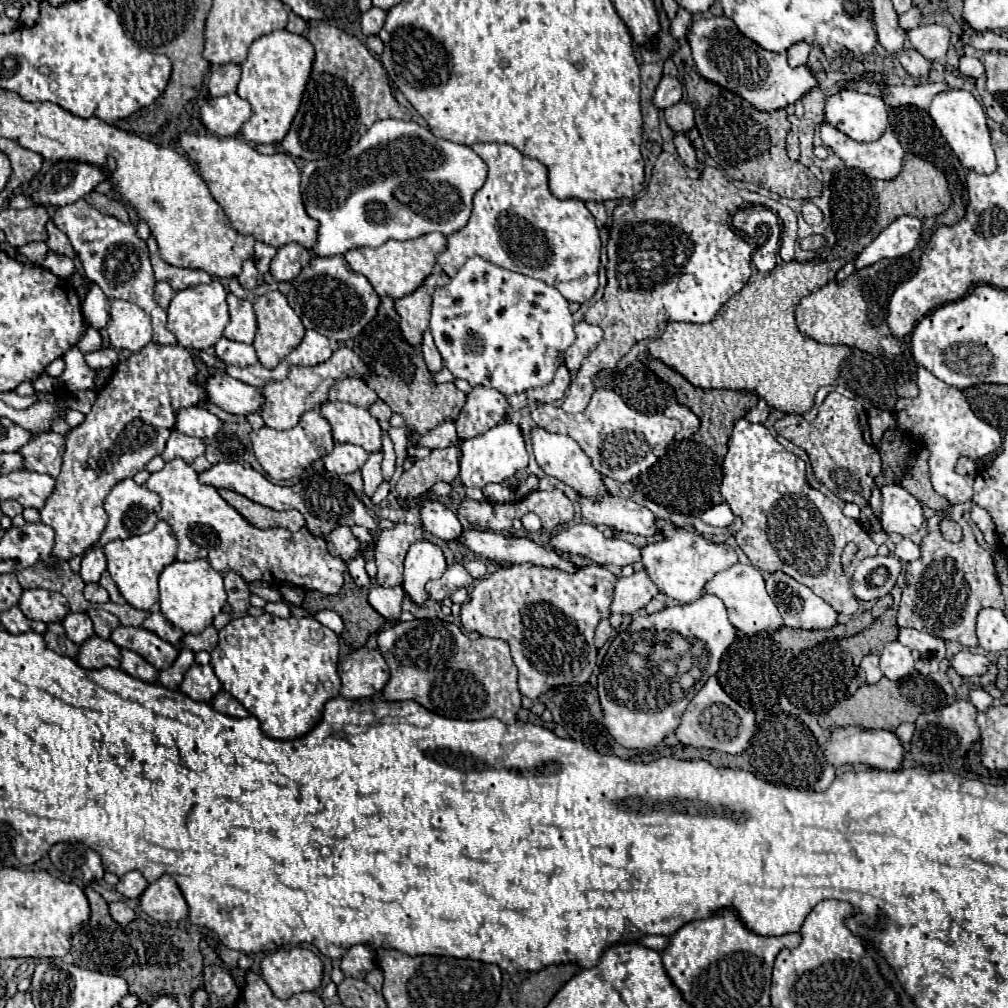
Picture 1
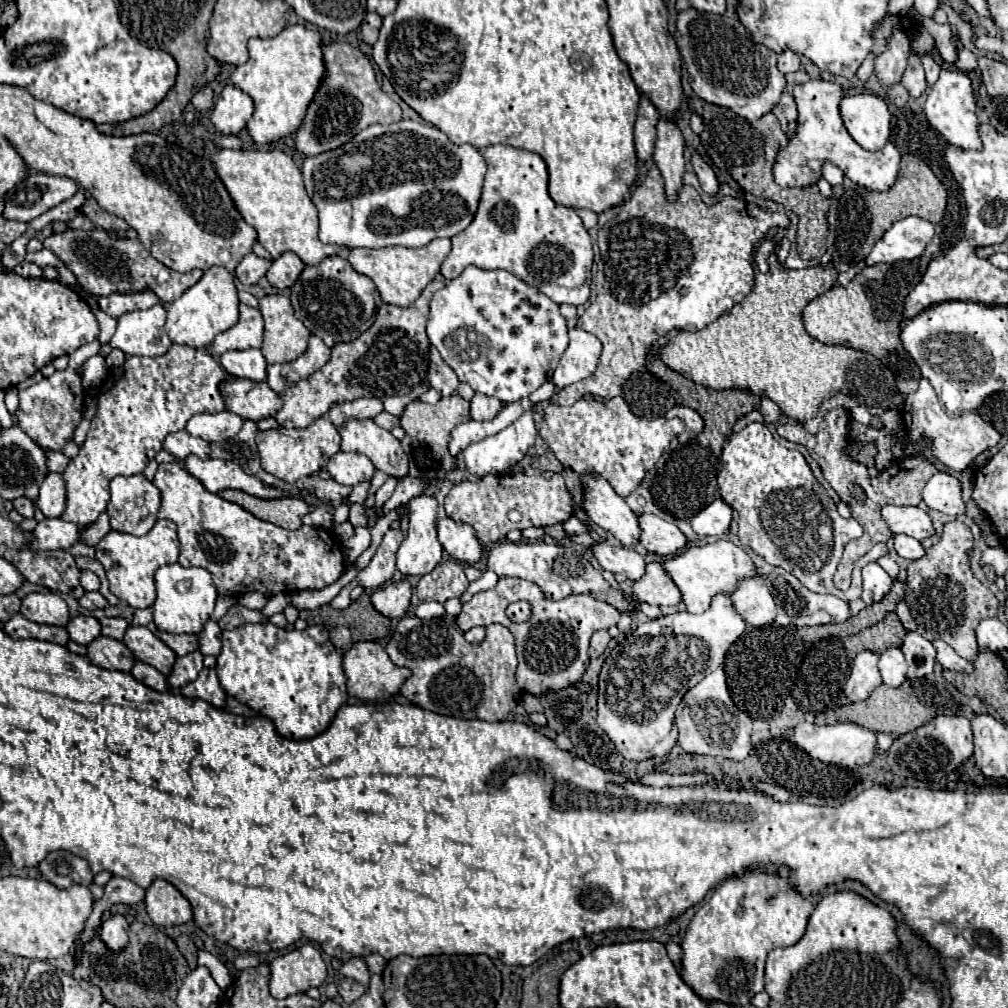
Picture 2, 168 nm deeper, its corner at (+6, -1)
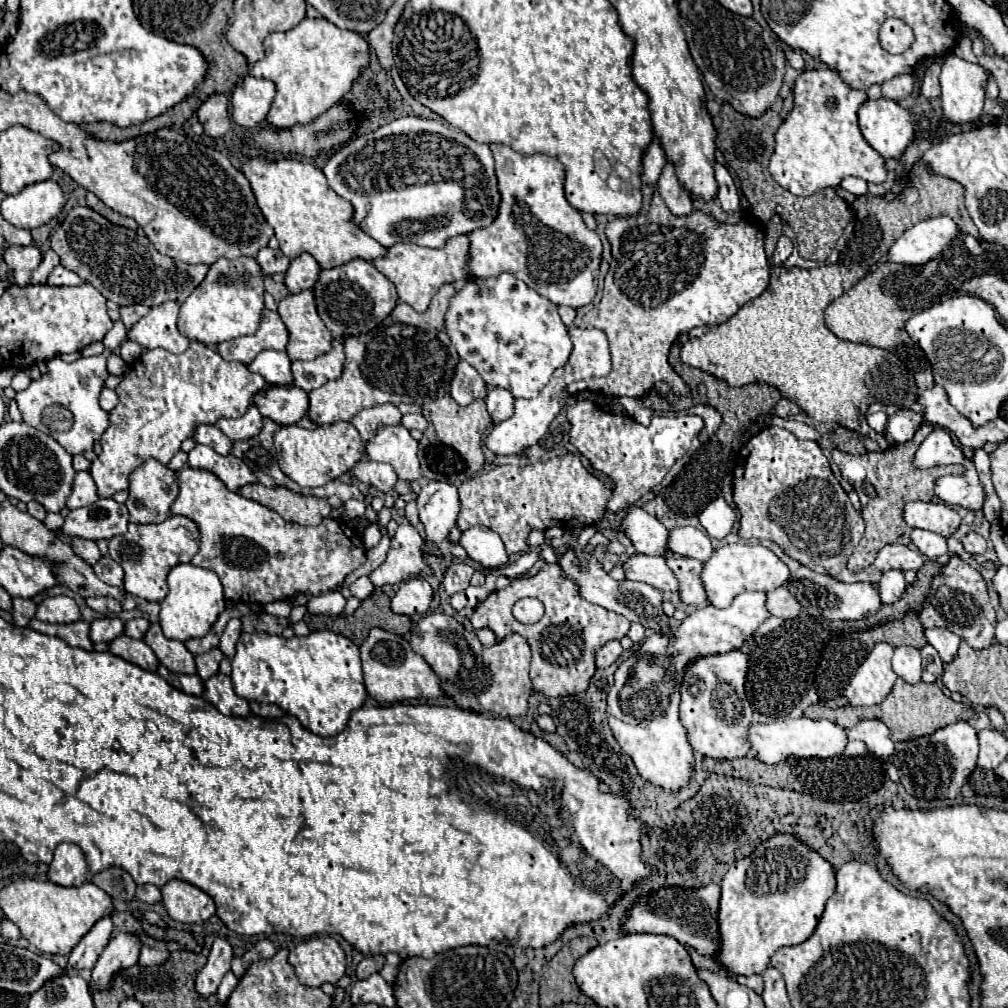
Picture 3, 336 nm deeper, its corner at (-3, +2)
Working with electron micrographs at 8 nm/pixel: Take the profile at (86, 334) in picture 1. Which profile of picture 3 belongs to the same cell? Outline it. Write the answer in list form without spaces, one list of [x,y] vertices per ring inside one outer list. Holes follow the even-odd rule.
[[[107,353],[95,355],[95,357],[81,357],[73,363],[65,363],[59,357],[49,359],[47,373],[41,379],[31,381],[31,385],[25,391],[17,393],[15,397],[19,411],[23,413],[23,421],[55,437],[55,441],[59,441],[59,445],[63,445],[63,449],[67,449],[67,453],[71,455],[91,449],[93,443],[99,441],[101,433],[107,429],[107,413],[99,407],[99,393],[103,389],[103,381],[109,377],[105,369],[105,359],[107,359]],[[49,405],[63,405],[73,413],[73,425],[69,431],[63,431],[63,433],[49,431],[49,427],[43,423],[43,411]]]

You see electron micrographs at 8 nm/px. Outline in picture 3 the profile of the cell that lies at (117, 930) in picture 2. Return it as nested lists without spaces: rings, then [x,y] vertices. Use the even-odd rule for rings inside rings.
[[[127,931],[117,933],[97,961],[91,985],[107,985],[107,981],[111,981],[111,973],[135,965],[139,961],[139,949],[141,949],[141,939],[137,935]]]

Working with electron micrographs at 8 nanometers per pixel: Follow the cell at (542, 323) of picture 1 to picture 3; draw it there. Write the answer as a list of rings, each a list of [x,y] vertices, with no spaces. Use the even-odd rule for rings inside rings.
[[[501,273],[489,279],[467,279],[461,291],[457,291],[449,301],[445,313],[445,331],[459,357],[471,367],[475,367],[489,387],[507,389],[515,399],[537,397],[555,373],[555,369],[567,363],[573,349],[567,327],[563,325],[557,313],[557,305],[551,303],[547,297],[539,295],[535,289],[527,287],[521,279],[513,277],[511,273]]]

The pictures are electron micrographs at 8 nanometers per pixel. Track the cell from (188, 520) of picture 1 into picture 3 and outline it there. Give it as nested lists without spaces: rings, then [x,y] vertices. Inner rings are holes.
[[[179,469],[177,483],[179,495],[171,513],[185,515],[199,527],[199,551],[191,563],[219,575],[227,601],[271,603],[295,593],[321,595],[341,585],[365,561],[361,537],[335,519],[323,519],[317,527],[287,523],[261,503],[229,491],[203,469]]]

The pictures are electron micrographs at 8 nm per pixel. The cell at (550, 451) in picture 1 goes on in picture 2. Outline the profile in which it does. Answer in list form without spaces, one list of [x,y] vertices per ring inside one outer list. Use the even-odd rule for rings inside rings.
[[[582,474],[584,484],[584,510],[590,520],[610,532],[624,548],[634,546],[640,540],[638,516],[628,508],[612,486],[596,474]]]

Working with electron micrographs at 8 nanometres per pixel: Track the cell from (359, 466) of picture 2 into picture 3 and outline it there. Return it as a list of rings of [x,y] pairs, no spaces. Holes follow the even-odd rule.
[[[361,459],[357,465],[353,465],[349,469],[349,475],[361,483],[367,483],[371,485],[373,489],[381,491],[381,493],[387,493],[395,481],[397,481],[397,473],[391,465],[387,463],[373,463],[373,461],[367,461],[367,459]]]

